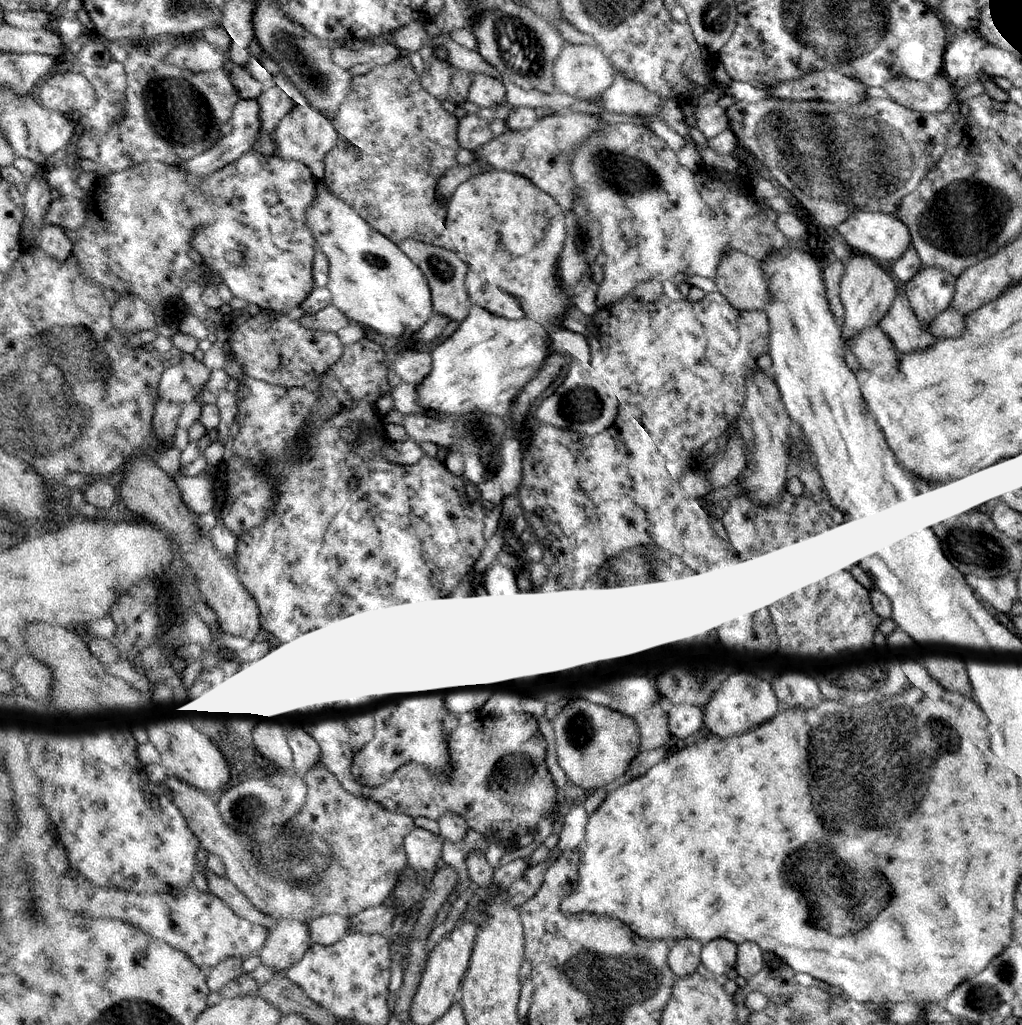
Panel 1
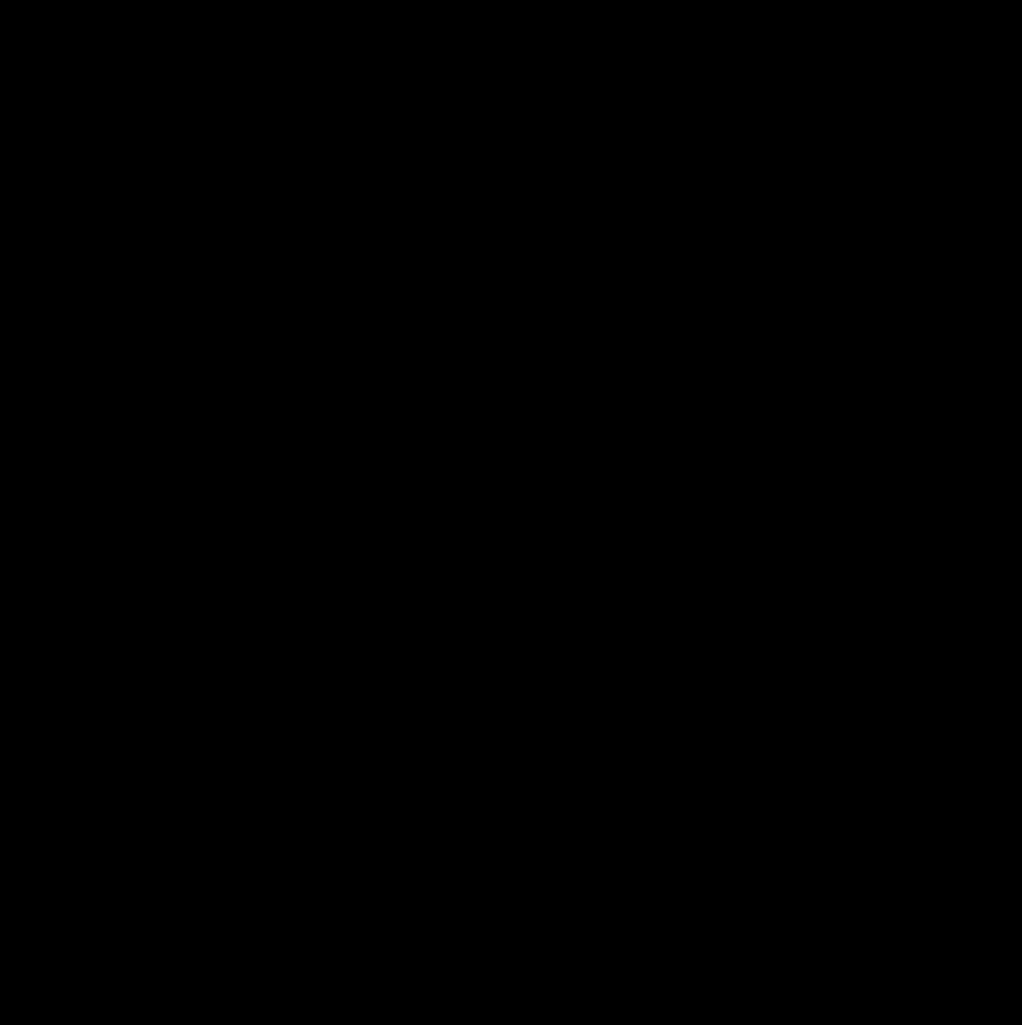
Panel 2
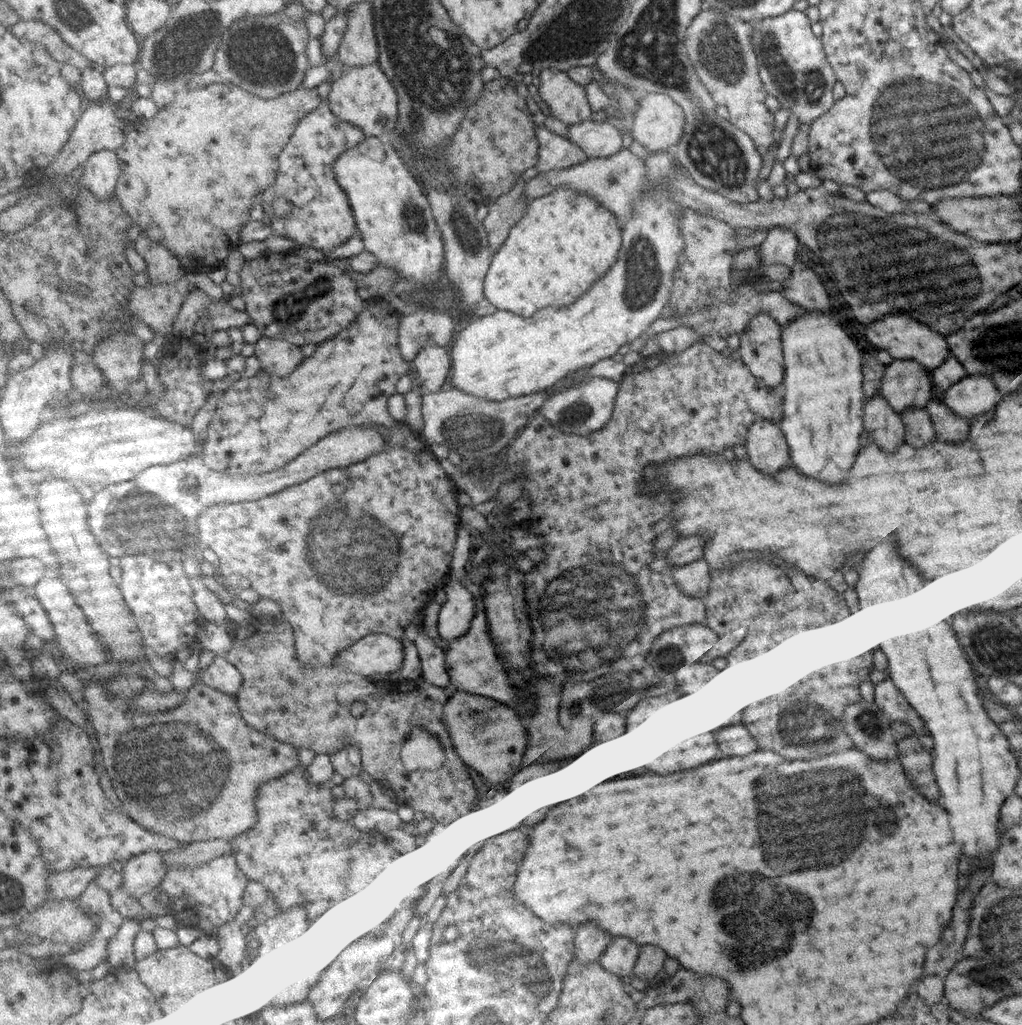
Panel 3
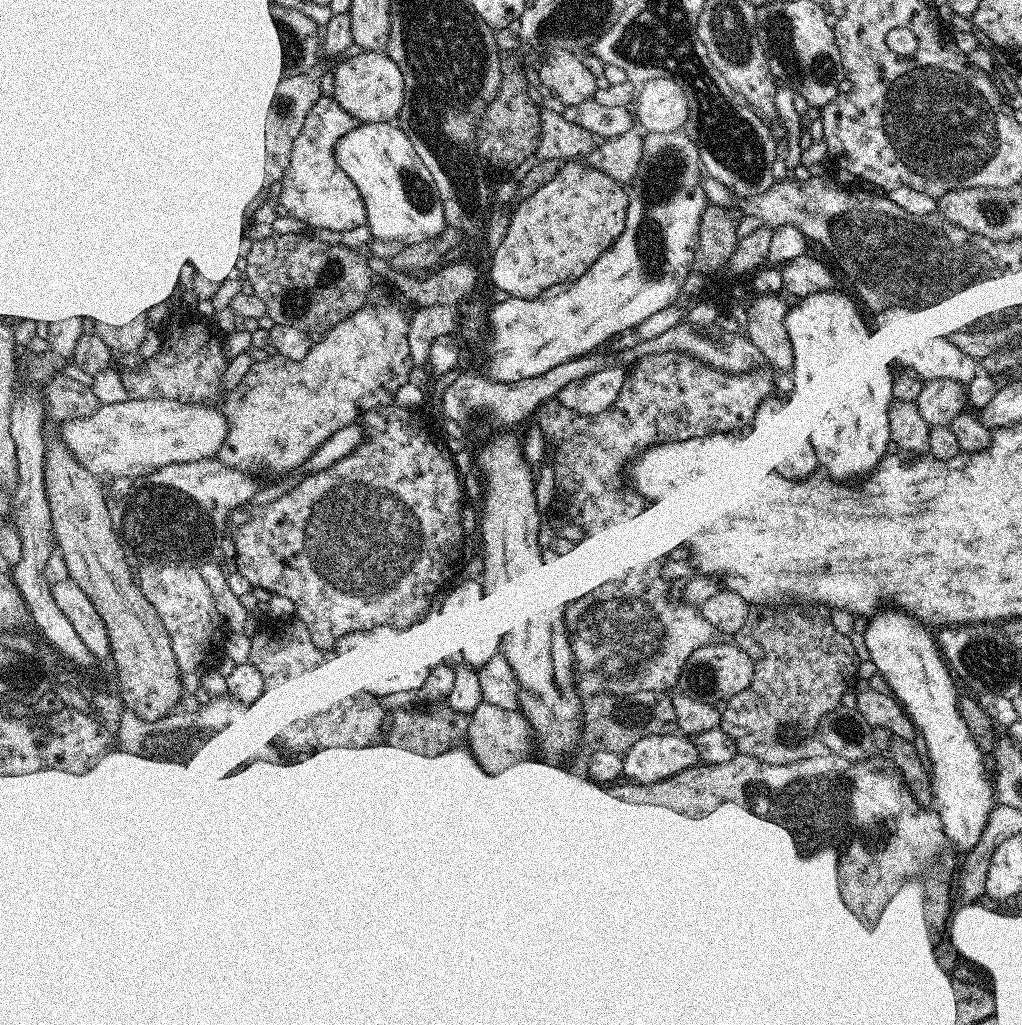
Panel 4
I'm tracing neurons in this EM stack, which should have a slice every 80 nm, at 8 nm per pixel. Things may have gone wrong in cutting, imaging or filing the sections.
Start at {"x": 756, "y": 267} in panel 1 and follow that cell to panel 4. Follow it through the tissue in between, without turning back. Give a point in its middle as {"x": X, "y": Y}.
{"x": 766, "y": 319}

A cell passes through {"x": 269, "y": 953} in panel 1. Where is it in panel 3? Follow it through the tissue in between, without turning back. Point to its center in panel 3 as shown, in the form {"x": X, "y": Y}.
{"x": 145, "y": 875}

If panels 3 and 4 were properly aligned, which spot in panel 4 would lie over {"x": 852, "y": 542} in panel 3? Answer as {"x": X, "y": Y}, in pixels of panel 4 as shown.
{"x": 882, "y": 560}

